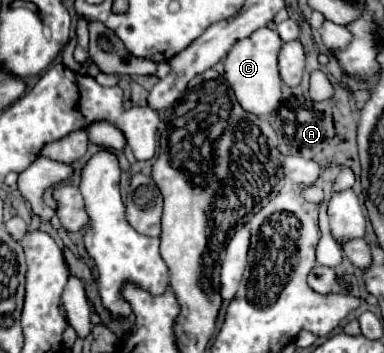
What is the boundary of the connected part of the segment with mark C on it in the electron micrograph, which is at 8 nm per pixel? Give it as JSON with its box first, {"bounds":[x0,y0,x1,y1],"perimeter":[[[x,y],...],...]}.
{"bounds":[224,27,282,117],"perimeter":[[[260,27],[250,37],[236,41],[224,61],[224,77],[232,85],[238,103],[248,113],[254,113],[258,117],[274,113],[276,107],[280,105],[280,99],[282,99],[282,93],[280,93],[282,79],[278,73],[280,47],[282,47],[280,35],[270,27]]]}

